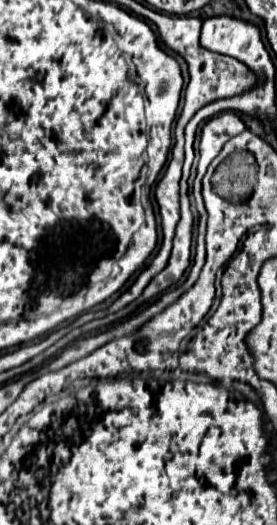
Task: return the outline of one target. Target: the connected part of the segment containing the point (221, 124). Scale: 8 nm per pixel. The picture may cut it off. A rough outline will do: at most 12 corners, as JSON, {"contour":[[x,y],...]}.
{"contour":[[227,111],[211,117],[199,143],[193,185],[217,157],[225,141],[245,129],[239,115]]}

